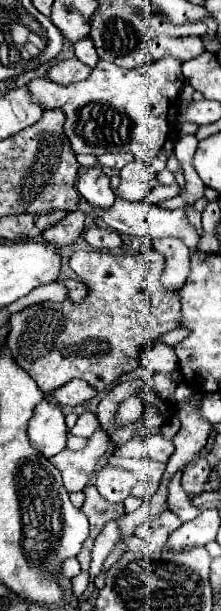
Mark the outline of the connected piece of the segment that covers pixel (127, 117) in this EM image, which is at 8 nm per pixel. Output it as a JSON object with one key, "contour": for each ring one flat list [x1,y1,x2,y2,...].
{"contour":[[168,56,142,68,126,70,100,60,92,76,78,84,62,86,48,78,38,78,28,84,28,90,32,100,42,104,42,108,60,108,66,112,64,134,74,154,132,152,134,158,160,172,166,168,178,138,178,92,184,84,180,64,180,60]]}

